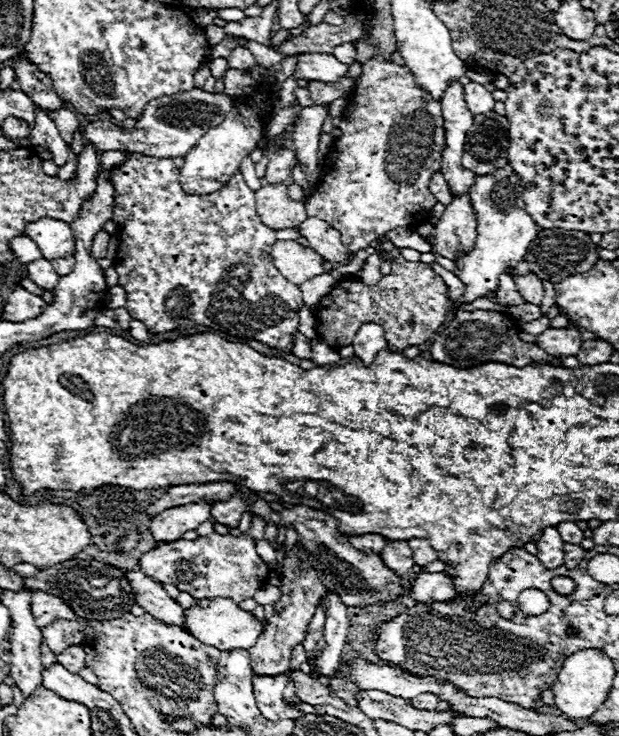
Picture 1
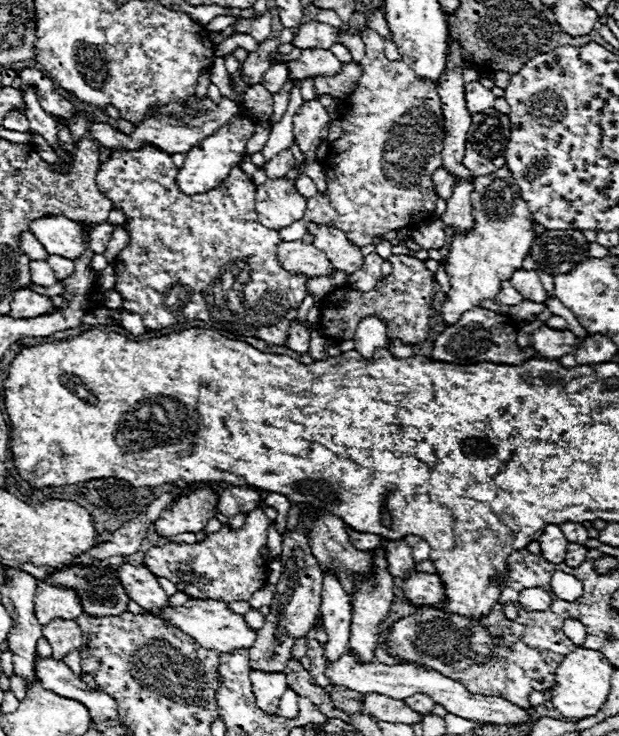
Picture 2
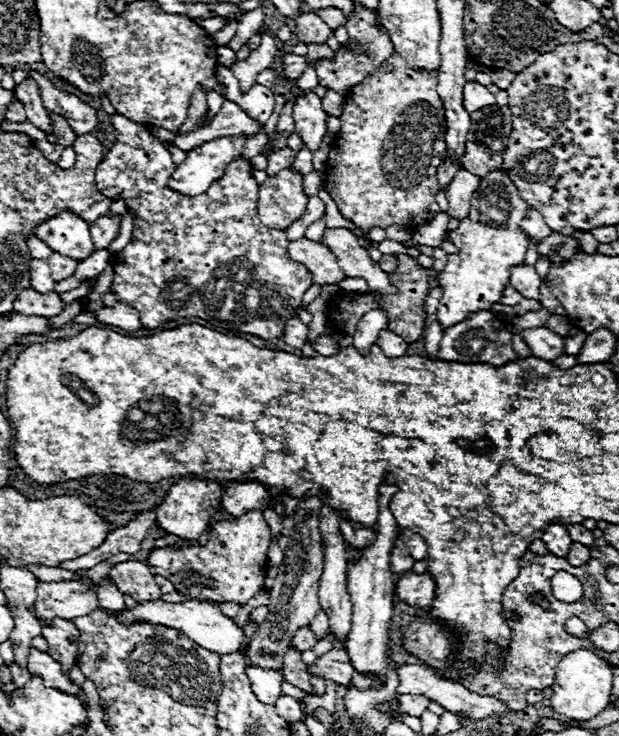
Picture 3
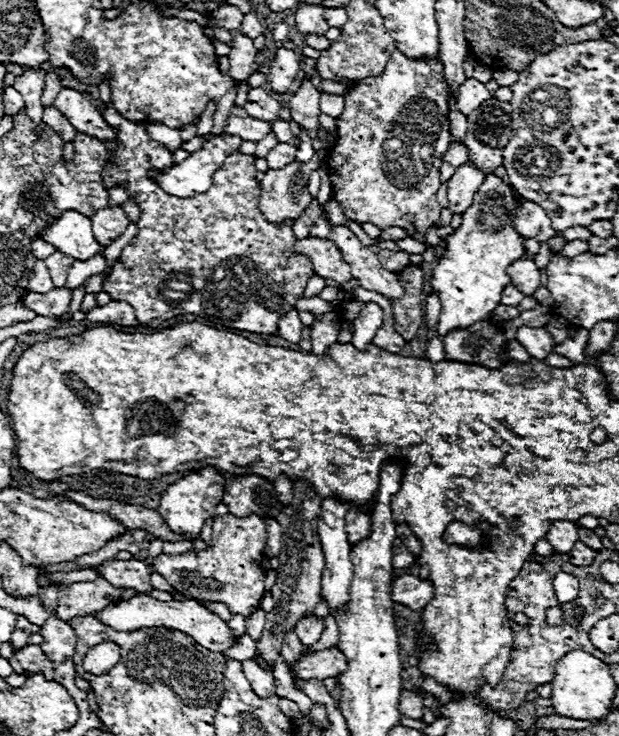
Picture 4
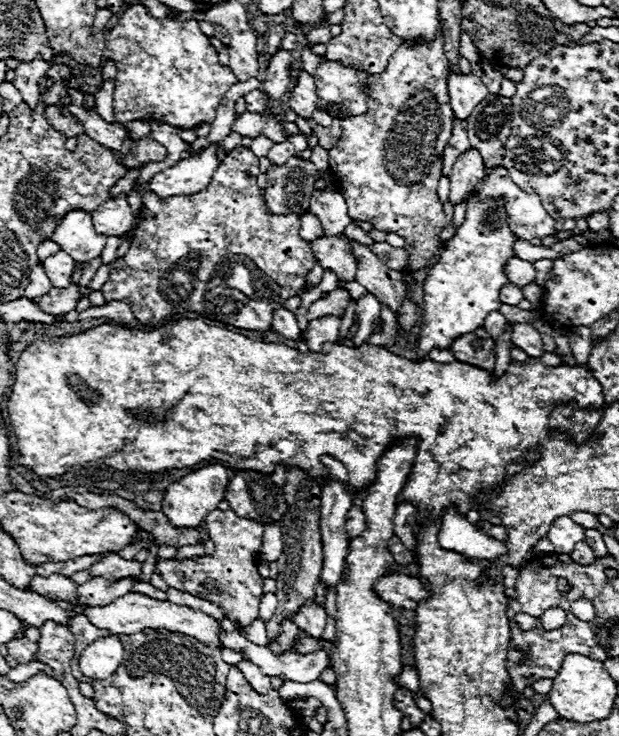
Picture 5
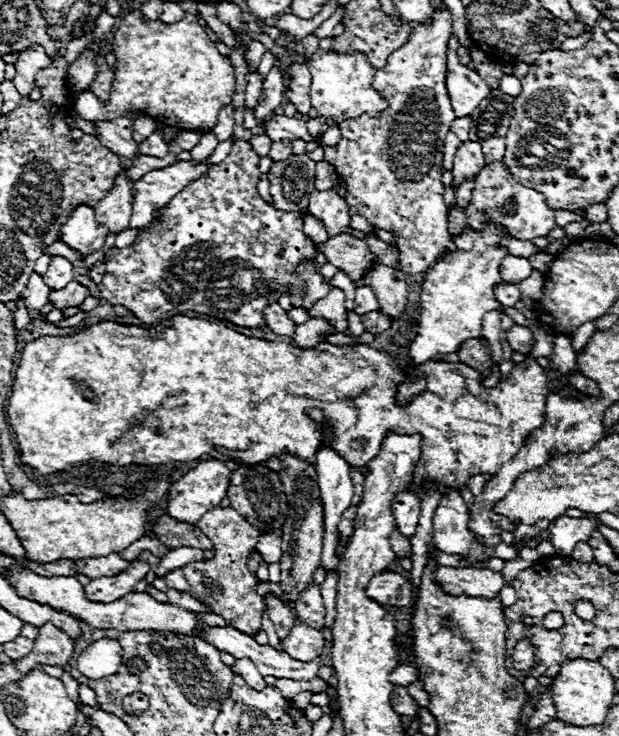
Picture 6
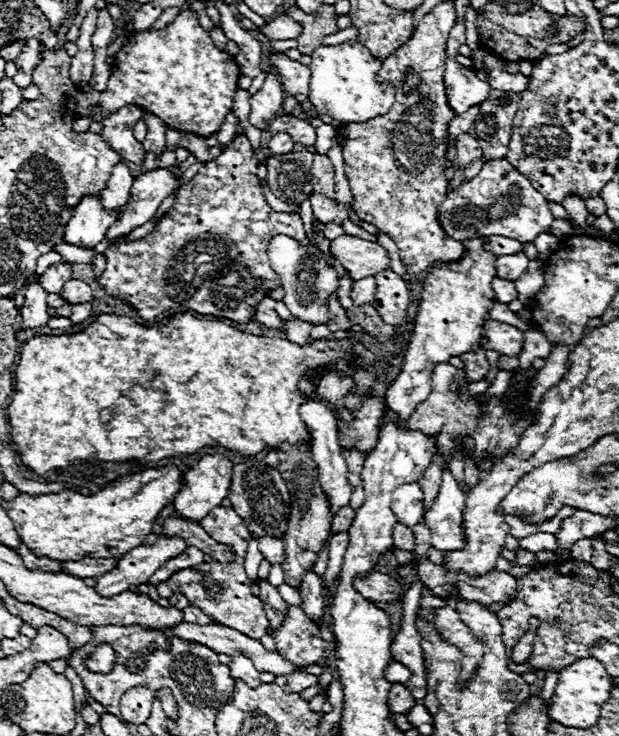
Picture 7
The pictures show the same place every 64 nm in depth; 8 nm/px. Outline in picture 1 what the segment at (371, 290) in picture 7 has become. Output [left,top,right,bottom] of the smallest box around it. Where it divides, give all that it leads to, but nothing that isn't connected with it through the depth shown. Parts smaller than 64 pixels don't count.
[354,324,386,366]

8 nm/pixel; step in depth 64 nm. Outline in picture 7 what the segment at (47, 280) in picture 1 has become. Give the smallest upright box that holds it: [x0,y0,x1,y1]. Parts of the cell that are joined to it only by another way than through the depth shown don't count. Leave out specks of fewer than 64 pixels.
[22,282,48,328]

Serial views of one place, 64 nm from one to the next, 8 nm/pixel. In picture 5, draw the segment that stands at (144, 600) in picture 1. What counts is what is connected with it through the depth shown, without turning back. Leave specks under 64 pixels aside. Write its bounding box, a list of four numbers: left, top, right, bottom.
[90,554,142,582]

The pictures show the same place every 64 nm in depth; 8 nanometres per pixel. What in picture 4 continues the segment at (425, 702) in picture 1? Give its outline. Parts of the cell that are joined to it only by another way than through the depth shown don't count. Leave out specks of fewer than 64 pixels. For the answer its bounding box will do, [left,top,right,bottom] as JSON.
[400,690,424,720]

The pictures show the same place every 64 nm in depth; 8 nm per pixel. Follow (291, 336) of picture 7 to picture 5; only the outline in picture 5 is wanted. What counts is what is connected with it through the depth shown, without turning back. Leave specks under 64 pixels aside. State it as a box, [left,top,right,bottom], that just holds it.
[306,316,340,352]

